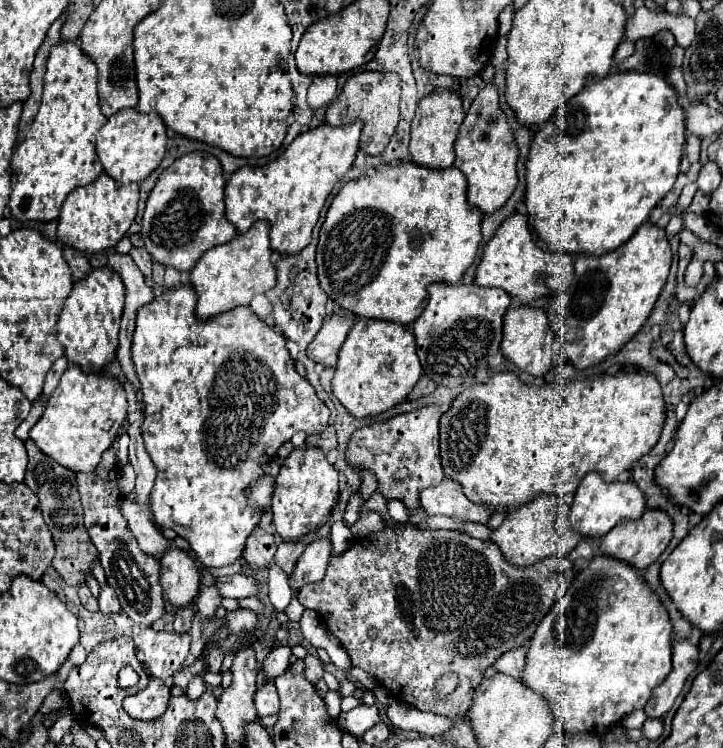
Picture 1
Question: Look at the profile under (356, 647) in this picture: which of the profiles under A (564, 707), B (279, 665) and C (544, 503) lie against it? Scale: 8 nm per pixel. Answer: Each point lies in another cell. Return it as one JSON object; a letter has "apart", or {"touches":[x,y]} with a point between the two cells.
{"A":{"touches":[546,613]},"B":"apart","C":{"touches":[517,564]}}

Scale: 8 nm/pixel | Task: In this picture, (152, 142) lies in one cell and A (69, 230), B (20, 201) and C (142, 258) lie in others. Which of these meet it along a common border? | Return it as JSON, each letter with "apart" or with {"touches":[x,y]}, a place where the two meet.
{"A":{"touches":[117,180]},"B":{"touches":[96,145]},"C":"apart"}

